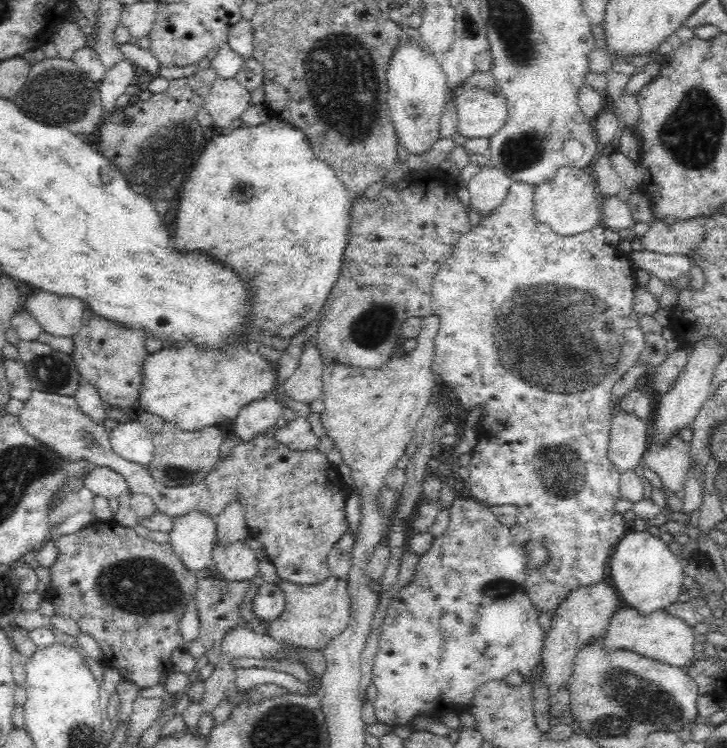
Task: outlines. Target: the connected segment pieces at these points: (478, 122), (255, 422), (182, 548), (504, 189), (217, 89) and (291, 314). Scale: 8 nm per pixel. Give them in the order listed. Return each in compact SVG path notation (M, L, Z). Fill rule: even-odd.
M474 71L462 84L450 90L448 100L456 107L458 117L456 132L466 138L490 138L507 117L507 99L494 80L491 71Z
M270 394L250 401L248 405L241 408L238 418L233 422L234 432L244 442L248 442L266 430L275 429L287 417L287 411L276 397Z
M191 513L175 518L168 542L188 571L196 572L212 566L216 528L210 515Z
M484 167L467 184L473 204L485 216L494 212L504 202L513 180L503 170Z
M218 77L211 87L211 92L203 98L203 107L208 110L208 114L213 118L215 126L228 127L231 126L233 120L236 120L246 112L251 103L251 92L244 89L235 78Z
M270 116L269 120L256 126L242 125L236 127L230 134L218 134L205 143L202 154L198 156L196 164L192 166L190 174L186 176L182 184L180 204L178 204L178 216L176 216L176 234L174 234L174 246L178 250L206 250L212 256L220 258L222 262L230 264L242 278L246 278L252 284L254 290L254 316L258 322L258 328L272 330L286 339L298 336L306 326L318 319L326 300L332 292L334 284L340 276L344 252L348 246L350 224L352 224L352 197L344 183L340 181L334 167L316 157L312 145L306 138L307 134L292 126L290 123Z

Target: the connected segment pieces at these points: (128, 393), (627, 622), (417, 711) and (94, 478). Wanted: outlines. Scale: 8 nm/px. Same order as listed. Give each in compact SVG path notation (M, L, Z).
M85 305L82 328L71 336L73 342L72 358L77 366L81 382L90 382L98 387L101 399L110 407L128 408L139 397L142 382L142 365L148 352L143 341L146 332L118 326L109 319L96 316Z
M630 606L614 612L614 616L610 618L606 636L602 641L606 651L631 650L655 661L685 669L695 660L694 644L697 643L694 627L688 625L681 618L668 614L664 609L654 611L649 615L642 615L640 611Z
M455 494L449 508L450 522L448 530L442 536L432 538L431 547L421 554L414 580L398 593L397 598L390 602L383 622L380 625L381 633L377 641L378 650L373 658L371 682L377 688L377 696L373 702L376 711L377 722L393 726L394 728L410 724L413 719L426 715L438 720L440 715L447 713L459 713L470 707L480 686L486 682L501 682L512 672L518 672L523 682L532 680L534 668L542 663L542 650L544 632L538 623L538 609L528 594L527 579L530 570L527 569L527 554L522 544L515 542L510 528L500 524L496 516L483 503L474 501L467 496Z
M93 466L91 472L84 477L84 487L95 496L102 496L108 500L117 499L128 491L122 475L100 466Z

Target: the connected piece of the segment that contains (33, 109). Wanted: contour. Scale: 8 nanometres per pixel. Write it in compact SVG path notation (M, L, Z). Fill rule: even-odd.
M45 58L29 68L29 75L13 101L26 116L52 126L61 126L77 135L94 132L101 124L105 115L101 111L99 82L92 81L82 72L82 69L72 60L63 58Z

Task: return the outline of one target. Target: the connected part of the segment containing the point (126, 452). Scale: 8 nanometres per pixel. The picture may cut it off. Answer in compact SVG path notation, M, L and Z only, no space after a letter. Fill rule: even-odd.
M140 421L110 424L110 439L117 456L144 467L152 463L153 435Z

